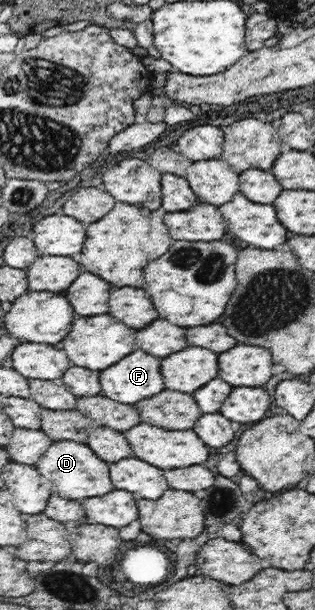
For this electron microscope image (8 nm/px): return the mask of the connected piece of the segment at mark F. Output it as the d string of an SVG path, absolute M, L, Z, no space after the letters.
M134 351L100 372L101 394L114 401L134 405L164 389L160 359Z

